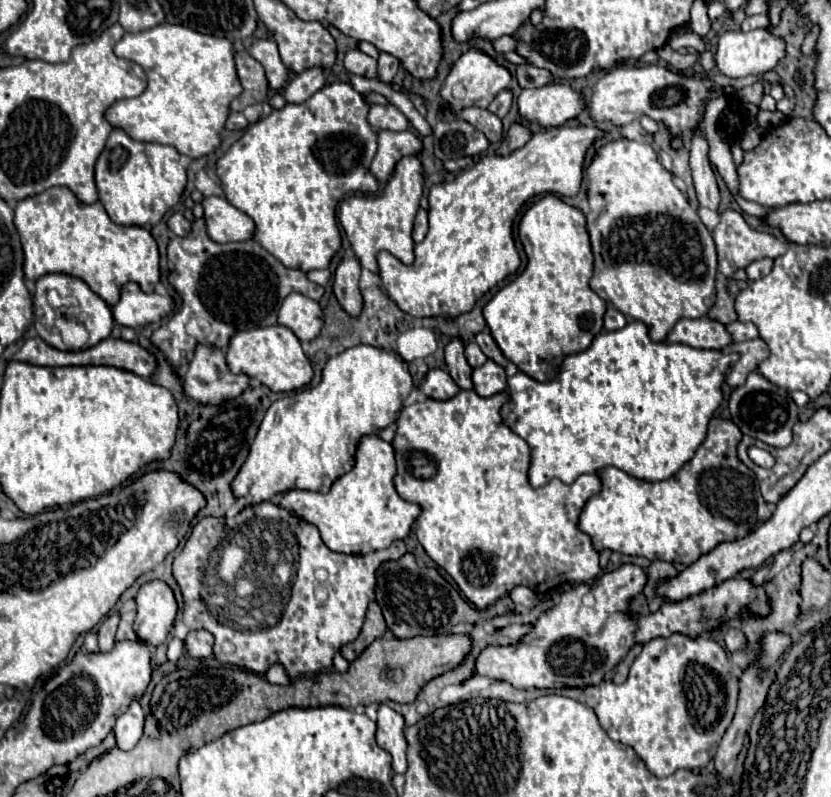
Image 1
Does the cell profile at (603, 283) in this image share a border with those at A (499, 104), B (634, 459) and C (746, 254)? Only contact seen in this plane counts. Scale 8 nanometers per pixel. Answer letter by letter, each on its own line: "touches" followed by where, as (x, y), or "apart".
A: apart
B: touches (647, 330)
C: touches (716, 253)

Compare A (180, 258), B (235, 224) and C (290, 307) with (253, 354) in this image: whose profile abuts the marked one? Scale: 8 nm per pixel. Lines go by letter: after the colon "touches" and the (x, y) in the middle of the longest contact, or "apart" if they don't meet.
A: touches (247, 329)
B: apart
C: touches (291, 331)

